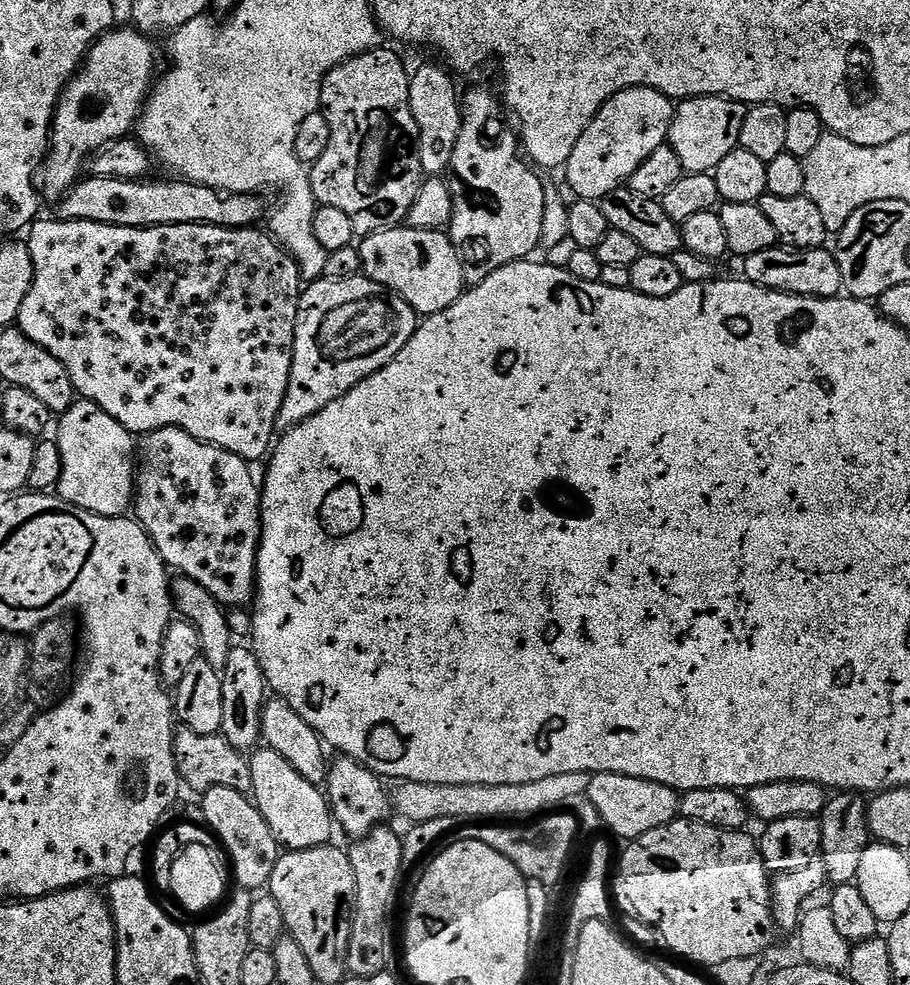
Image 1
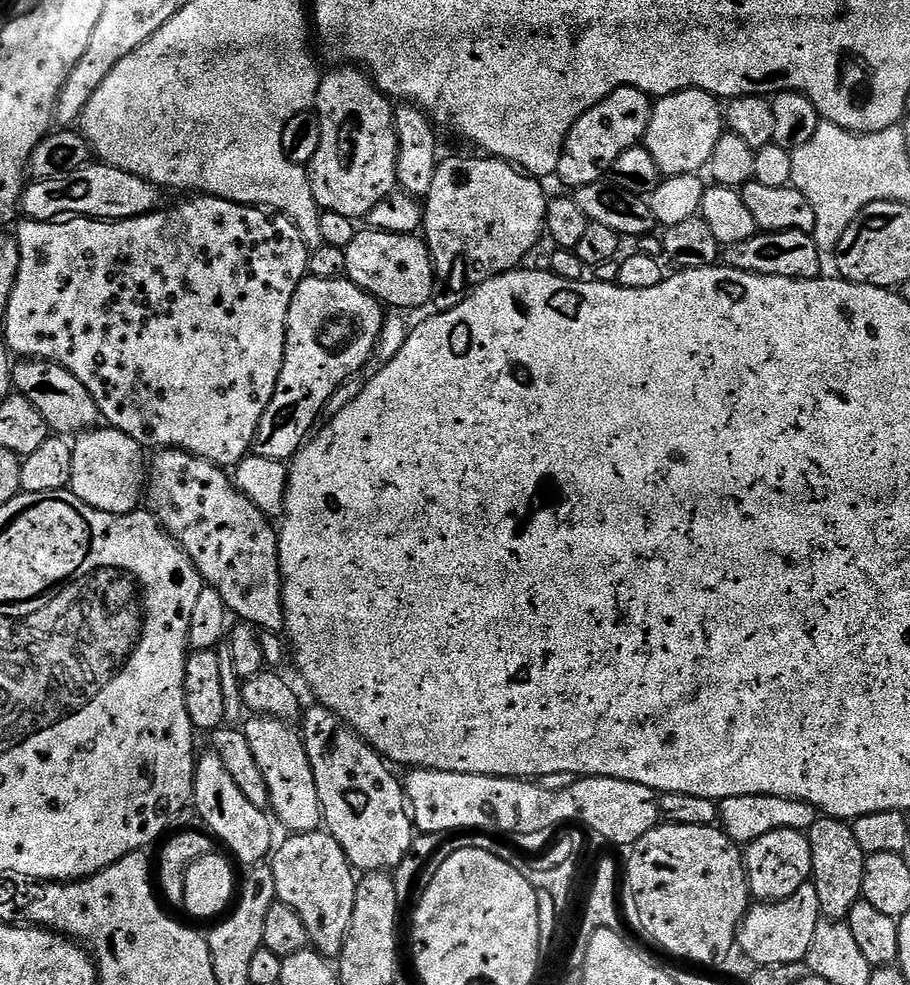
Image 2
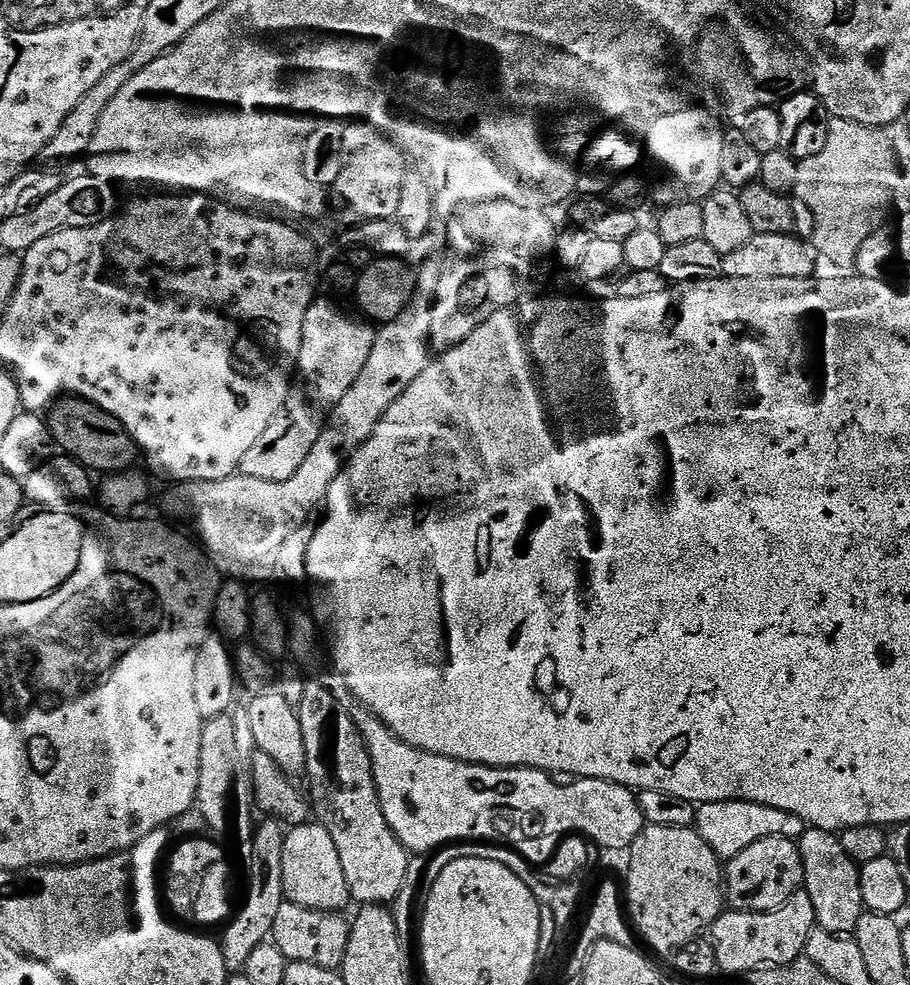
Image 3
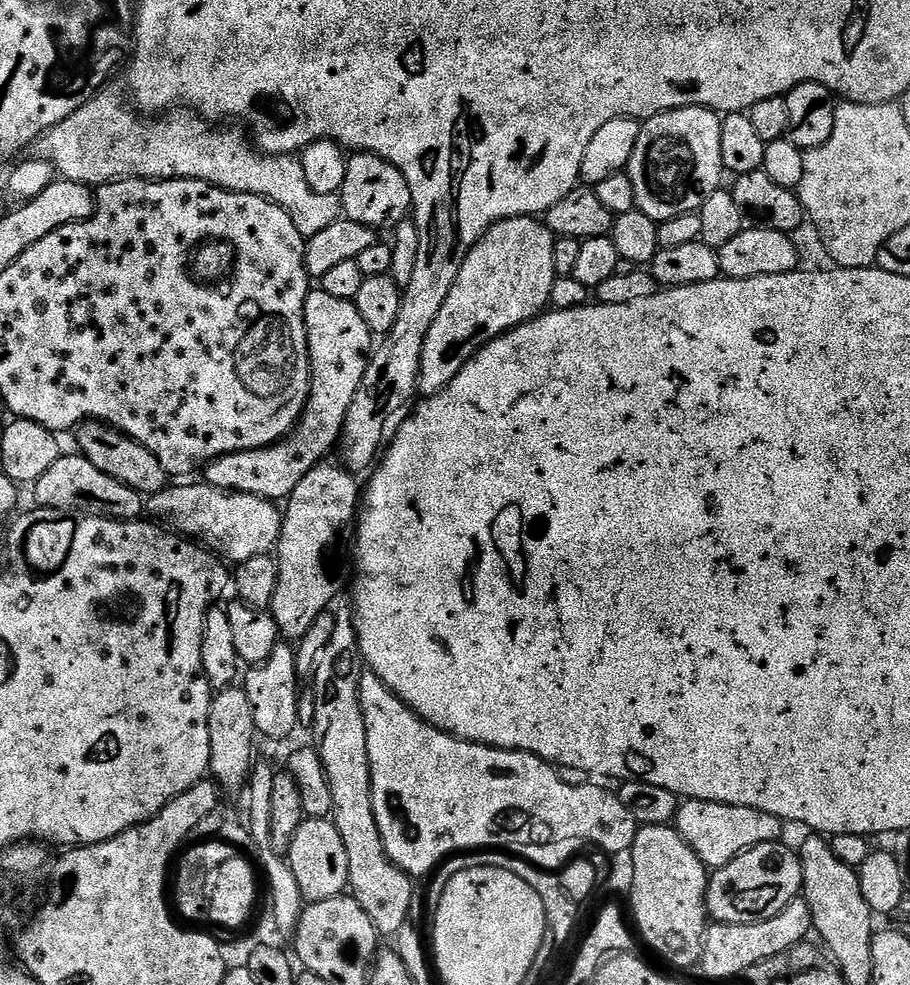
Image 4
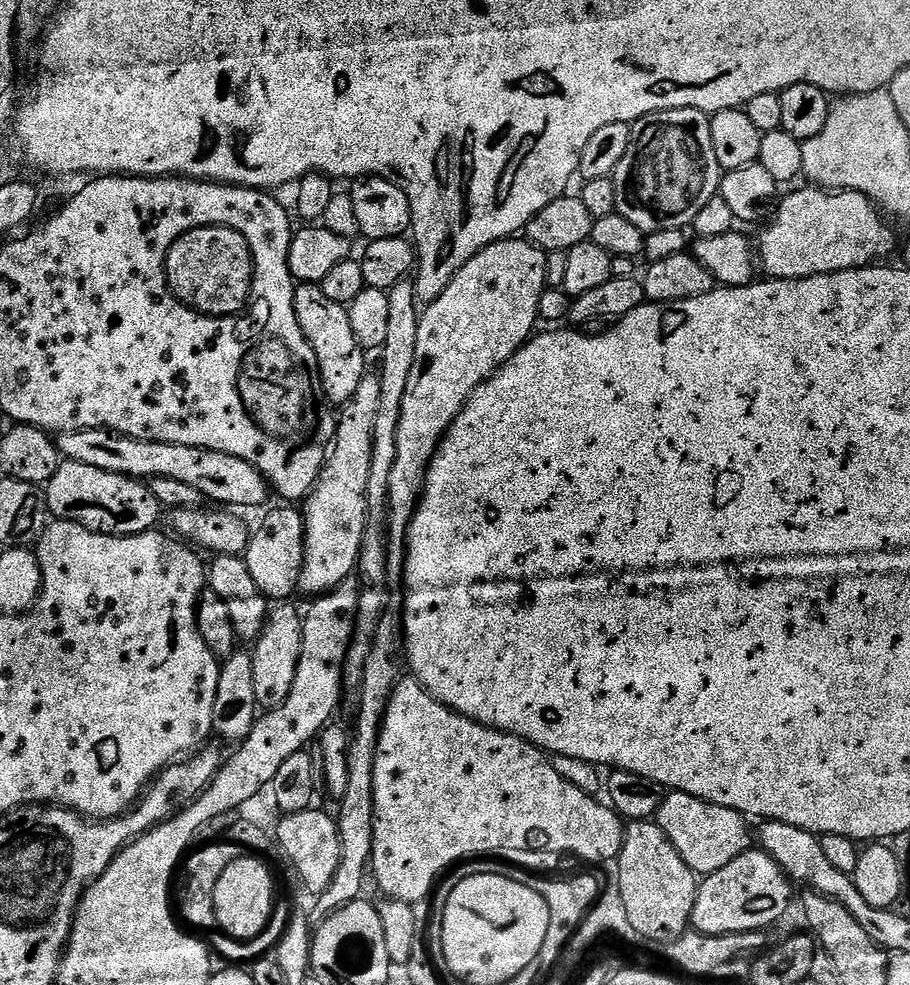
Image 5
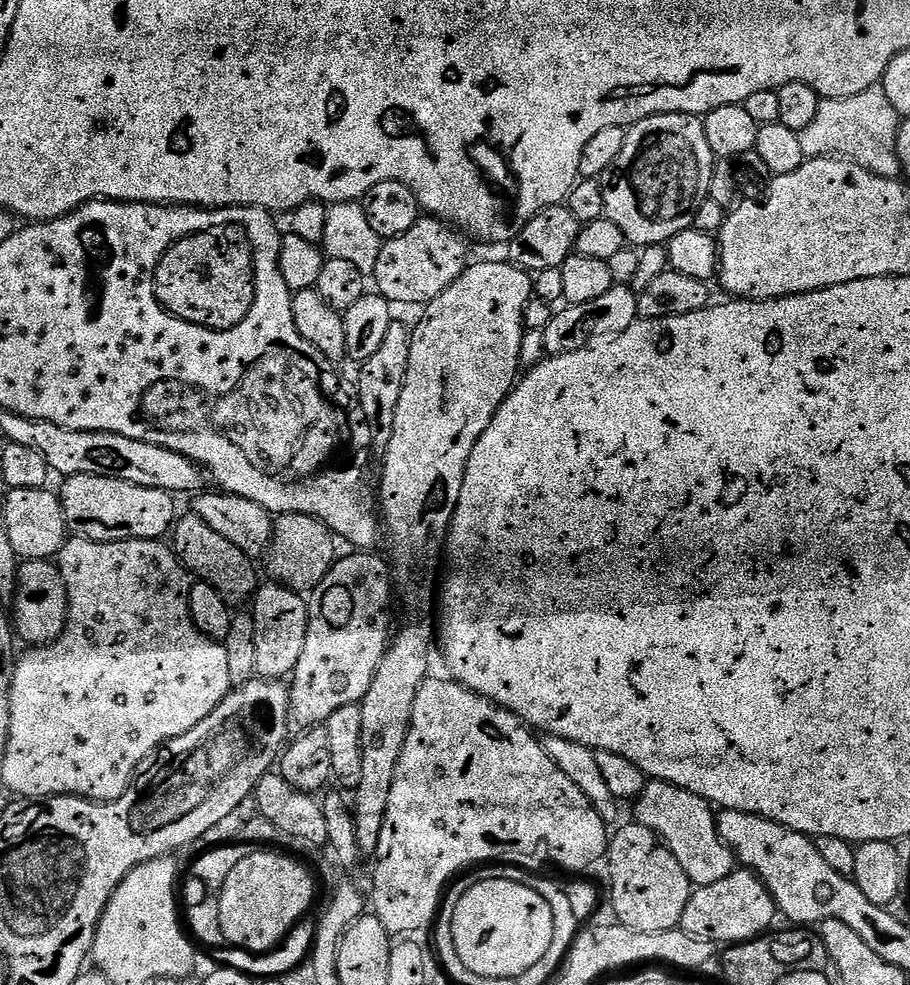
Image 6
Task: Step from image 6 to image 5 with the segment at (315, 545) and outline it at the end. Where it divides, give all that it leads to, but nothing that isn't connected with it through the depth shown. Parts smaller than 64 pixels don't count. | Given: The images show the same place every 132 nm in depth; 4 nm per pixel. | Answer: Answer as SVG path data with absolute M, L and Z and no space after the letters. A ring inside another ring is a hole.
M299 507L271 508L263 513L265 516L261 518L260 525L251 529L242 559L258 590L262 590L269 602L288 602L293 599L292 595L297 595L300 584L304 561L304 513Z

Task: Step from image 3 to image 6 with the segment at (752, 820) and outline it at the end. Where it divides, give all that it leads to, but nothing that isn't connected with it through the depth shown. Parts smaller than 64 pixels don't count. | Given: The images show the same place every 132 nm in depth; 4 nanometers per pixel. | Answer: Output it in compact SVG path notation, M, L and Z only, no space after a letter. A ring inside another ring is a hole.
M649 779L642 794L634 801L636 807L635 823L654 830L654 834L678 858L678 866L686 870L686 878L696 888L714 886L722 878L737 871L738 861L726 841L718 834L717 813L708 801L682 790L670 782Z

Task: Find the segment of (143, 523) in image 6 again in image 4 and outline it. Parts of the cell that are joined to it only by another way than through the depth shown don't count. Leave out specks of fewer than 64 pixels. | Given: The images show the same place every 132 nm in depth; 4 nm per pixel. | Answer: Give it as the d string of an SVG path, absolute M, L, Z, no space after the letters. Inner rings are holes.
M62 454L31 489L35 503L41 508L57 508L74 512L90 512L94 516L108 516L111 520L134 520L145 511L146 500L130 486L102 474L94 462L79 454Z

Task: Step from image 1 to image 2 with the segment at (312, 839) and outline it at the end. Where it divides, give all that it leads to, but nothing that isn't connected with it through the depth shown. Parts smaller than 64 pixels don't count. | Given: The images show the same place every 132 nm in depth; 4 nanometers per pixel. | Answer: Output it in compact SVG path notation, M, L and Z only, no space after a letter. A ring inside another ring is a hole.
M259 714L249 715L242 724L246 742L250 742L250 750L254 750L254 758L258 758L262 778L266 778L268 789L272 792L271 815L278 824L280 819L281 826L289 828L289 833L315 832L324 818L318 786L314 786L314 770L304 749L304 737L292 728L295 727L289 721Z

